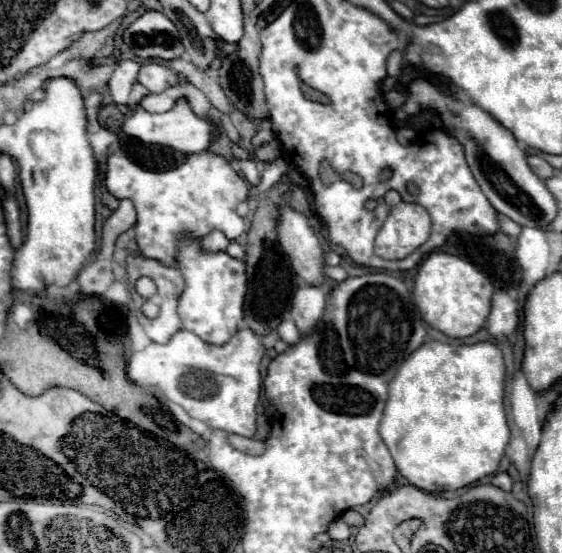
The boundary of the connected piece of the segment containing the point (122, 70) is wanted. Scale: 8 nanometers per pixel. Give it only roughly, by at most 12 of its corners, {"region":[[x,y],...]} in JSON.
{"region":[[121,61],[109,81],[115,103],[129,105],[139,65]]}

